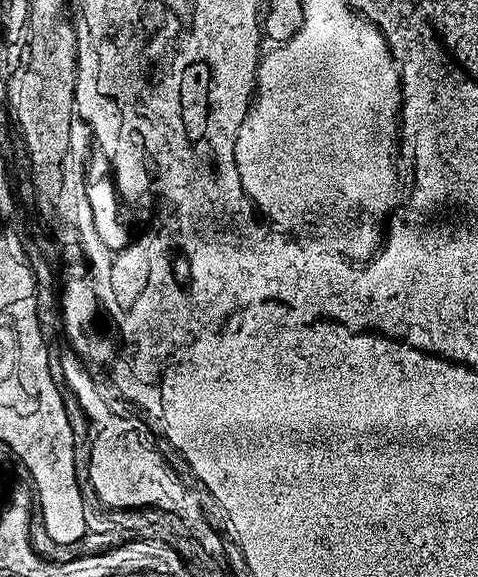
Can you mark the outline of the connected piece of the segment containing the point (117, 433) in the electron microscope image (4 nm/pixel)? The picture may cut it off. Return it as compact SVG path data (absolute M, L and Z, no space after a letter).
M75 351L58 360L58 372L63 383L68 383L67 391L84 407L88 420L94 427L100 428L92 440L92 452L88 456L90 478L100 501L113 510L135 510L137 508L154 508L162 512L173 512L186 522L186 526L213 554L219 553L221 533L214 527L206 515L201 501L195 492L180 479L179 475L164 461L162 453L156 449L148 428L132 416L123 416L108 405L106 397L100 393L96 380L84 369L81 357Z

